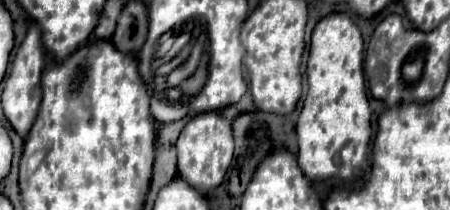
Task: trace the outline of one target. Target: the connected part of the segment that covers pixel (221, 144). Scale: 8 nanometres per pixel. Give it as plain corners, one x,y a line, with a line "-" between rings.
221,112
195,114
181,130
177,140
177,170
179,176
199,192
207,194
223,182
231,166
231,158
233,158
231,120
225,118

